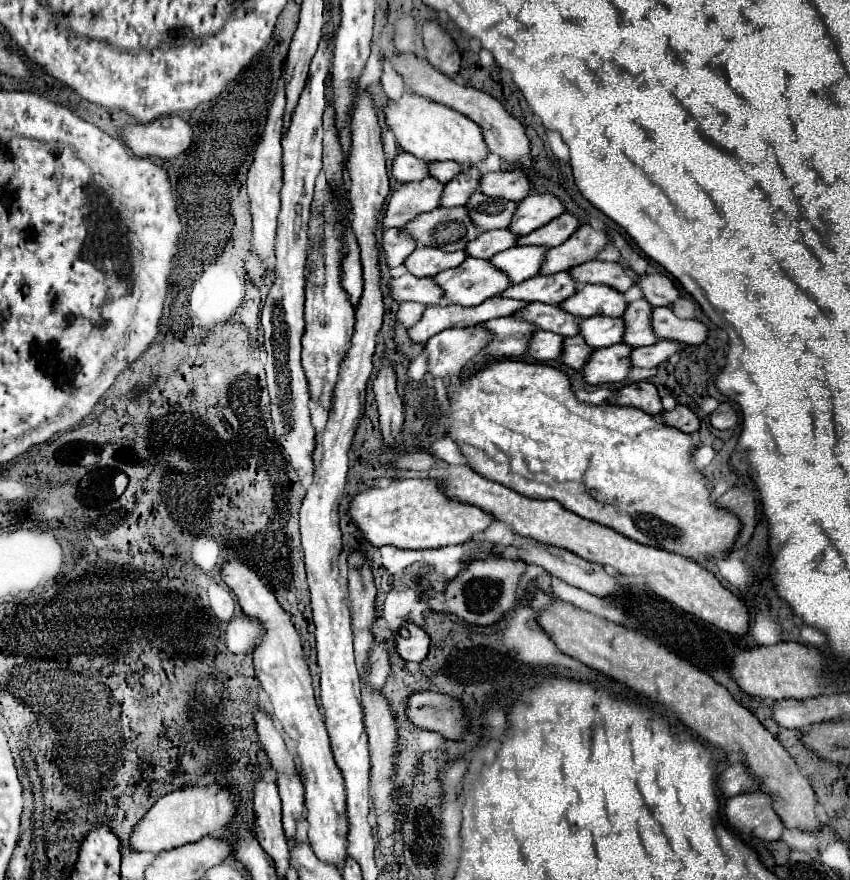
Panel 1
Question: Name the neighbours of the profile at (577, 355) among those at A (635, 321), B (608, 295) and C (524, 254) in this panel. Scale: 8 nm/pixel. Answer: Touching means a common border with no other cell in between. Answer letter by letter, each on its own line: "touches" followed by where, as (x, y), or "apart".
A: apart
B: apart
C: apart

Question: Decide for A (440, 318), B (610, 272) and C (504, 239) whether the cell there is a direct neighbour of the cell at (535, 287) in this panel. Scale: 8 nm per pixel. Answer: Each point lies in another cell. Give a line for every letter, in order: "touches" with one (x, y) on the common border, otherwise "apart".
A: touches (515, 298)
B: touches (573, 278)
C: apart

